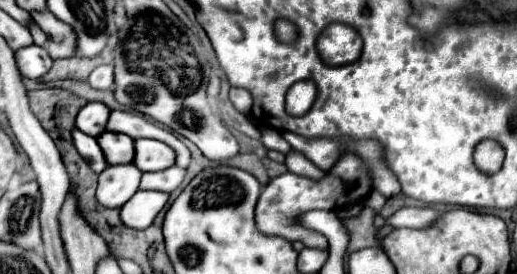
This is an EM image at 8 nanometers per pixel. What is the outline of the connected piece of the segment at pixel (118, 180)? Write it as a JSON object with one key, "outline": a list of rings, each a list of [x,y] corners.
{"outline":[[[111,165],[99,175],[97,185],[97,201],[107,209],[123,207],[133,193],[139,189],[141,171],[133,165]]]}

